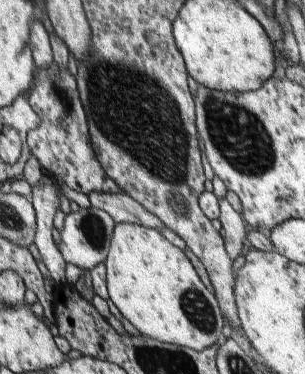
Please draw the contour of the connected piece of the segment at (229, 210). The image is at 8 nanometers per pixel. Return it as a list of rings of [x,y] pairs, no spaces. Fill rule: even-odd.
[[[225,198],[219,199],[219,219],[226,238],[230,258],[241,259],[241,249],[246,244],[246,224],[243,216],[238,213]]]

